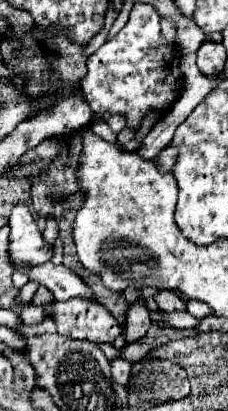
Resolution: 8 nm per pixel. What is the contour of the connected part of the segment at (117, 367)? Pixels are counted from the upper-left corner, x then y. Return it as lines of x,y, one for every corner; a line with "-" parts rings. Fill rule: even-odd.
115,358
111,360
111,376
117,384
125,386
127,380
129,380
129,374
131,374
131,362
123,360
123,358

